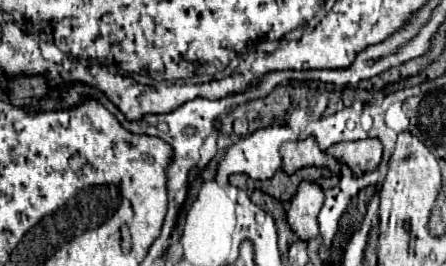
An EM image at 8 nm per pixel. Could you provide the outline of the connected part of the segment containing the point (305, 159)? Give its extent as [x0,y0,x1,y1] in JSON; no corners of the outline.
[280,137,326,175]

